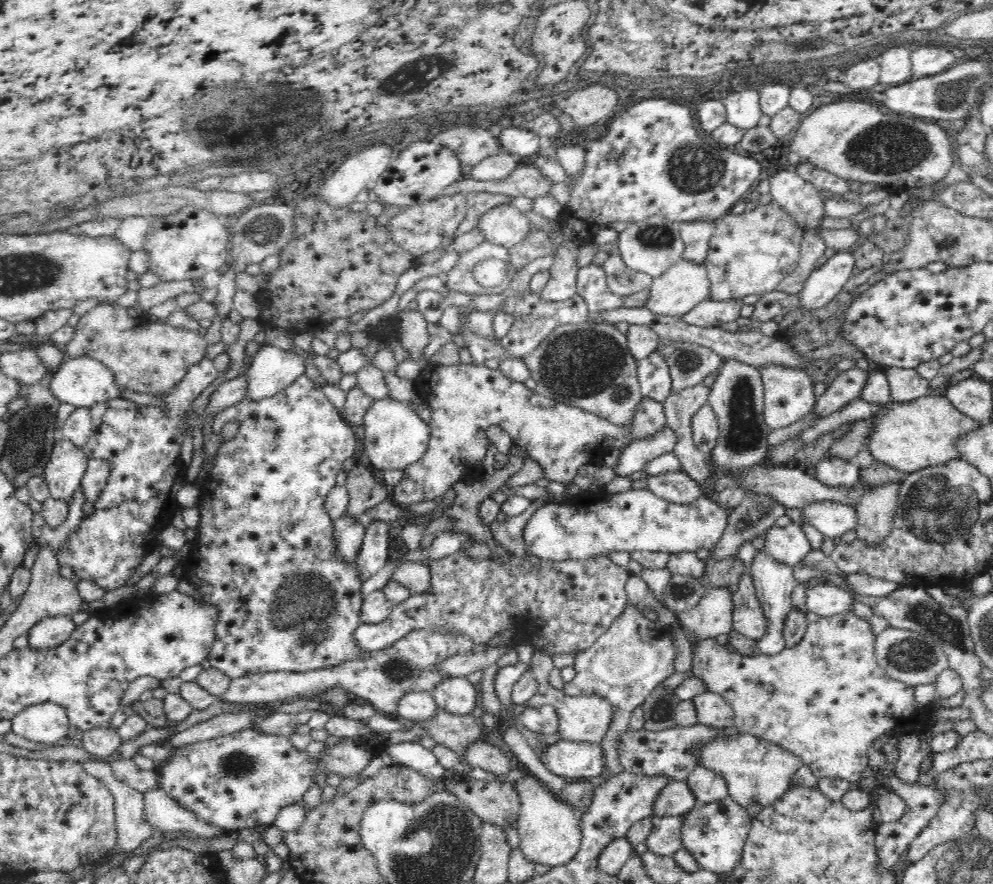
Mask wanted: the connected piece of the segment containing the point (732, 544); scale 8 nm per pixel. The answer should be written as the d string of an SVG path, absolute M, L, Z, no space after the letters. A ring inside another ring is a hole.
M750 493L738 508L730 511L727 528L718 544L710 550L712 559L736 557L738 548L744 542L754 543L756 538L764 537L775 522L785 515L788 509L776 502L770 495Z

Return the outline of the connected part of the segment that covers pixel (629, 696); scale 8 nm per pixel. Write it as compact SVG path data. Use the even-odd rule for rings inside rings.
M628 602L628 607L625 608L621 617L614 619L607 631L600 635L590 648L576 653L573 664L576 676L565 683L564 693L568 695L594 694L604 697L606 701L612 703L615 712L611 728L601 742L604 757L607 759L607 772L590 780L595 788L624 772L624 767L620 765L620 759L618 759L620 740L630 730L630 719L632 719L634 709L641 706L660 682L664 682L676 671L676 652L678 649L668 627L662 627L658 620L648 619Z

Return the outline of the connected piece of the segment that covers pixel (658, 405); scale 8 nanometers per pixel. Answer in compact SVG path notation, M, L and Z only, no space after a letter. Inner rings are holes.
M644 397L635 410L631 424L632 441L642 440L663 429L667 425L663 403Z

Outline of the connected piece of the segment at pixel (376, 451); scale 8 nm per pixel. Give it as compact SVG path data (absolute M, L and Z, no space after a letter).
M392 398L376 400L363 418L365 437L363 445L366 456L376 468L405 470L423 457L429 445L429 425L410 407L408 402Z

